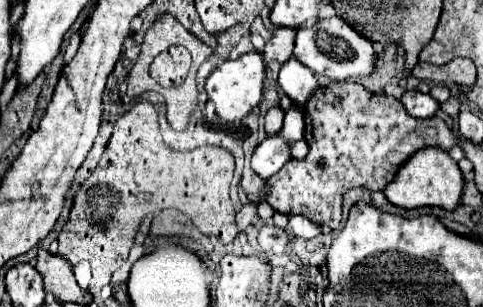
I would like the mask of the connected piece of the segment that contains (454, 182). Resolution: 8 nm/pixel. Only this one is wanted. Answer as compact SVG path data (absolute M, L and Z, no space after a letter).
M429 147L427 151L419 151L419 155L413 155L407 159L407 167L395 177L391 185L385 187L385 197L401 207L401 209L419 209L419 207L441 207L445 211L451 211L461 201L463 193L463 175L457 167L457 161L449 157L449 153L439 151L435 147Z

